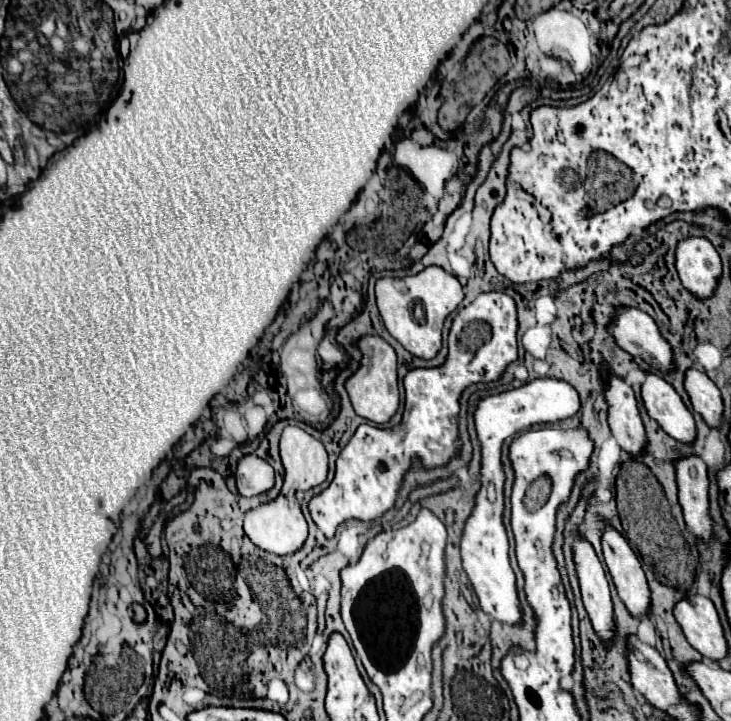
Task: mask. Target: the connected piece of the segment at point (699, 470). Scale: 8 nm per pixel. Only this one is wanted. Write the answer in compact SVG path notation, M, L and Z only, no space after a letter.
M685 457L677 461L679 503L683 507L689 531L709 543L715 537L713 519L709 517L709 471L701 457Z

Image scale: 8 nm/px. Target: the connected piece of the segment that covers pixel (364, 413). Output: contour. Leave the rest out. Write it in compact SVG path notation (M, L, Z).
M361 337L359 349L363 353L363 361L359 371L347 381L347 391L353 403L353 409L359 417L385 425L399 409L399 389L397 389L397 355L393 347L381 337Z

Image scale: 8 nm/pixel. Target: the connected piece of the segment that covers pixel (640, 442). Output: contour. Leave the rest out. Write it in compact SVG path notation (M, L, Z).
M611 377L605 397L609 403L609 427L619 447L633 457L643 455L647 435L633 389L625 381Z

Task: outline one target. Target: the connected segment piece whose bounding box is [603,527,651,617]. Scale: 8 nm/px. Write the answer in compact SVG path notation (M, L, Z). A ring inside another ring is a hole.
M613 527L603 533L603 555L621 601L633 617L651 613L651 591L641 563L625 537Z

